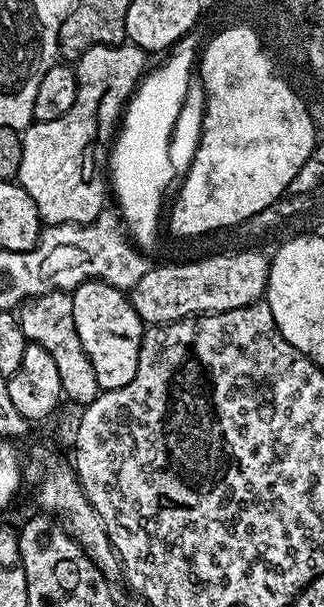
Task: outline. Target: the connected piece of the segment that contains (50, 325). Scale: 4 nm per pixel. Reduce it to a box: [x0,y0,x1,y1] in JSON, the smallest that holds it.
[18,291,100,405]

